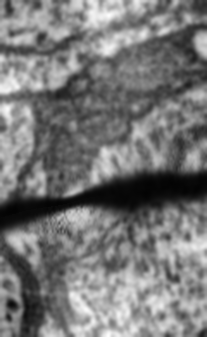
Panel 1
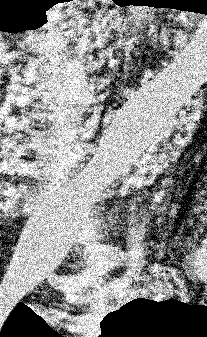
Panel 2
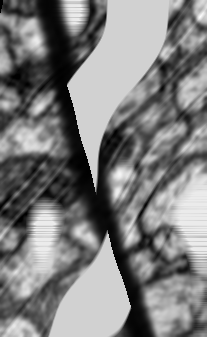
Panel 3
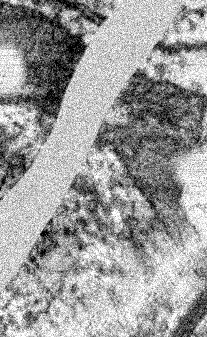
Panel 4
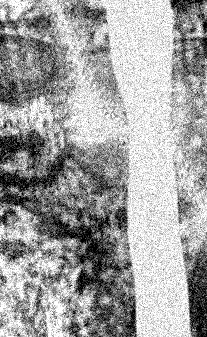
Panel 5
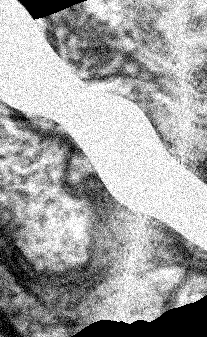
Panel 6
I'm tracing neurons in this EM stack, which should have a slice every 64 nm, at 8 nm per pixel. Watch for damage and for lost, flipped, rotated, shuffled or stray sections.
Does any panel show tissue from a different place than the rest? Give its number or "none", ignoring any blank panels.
3

